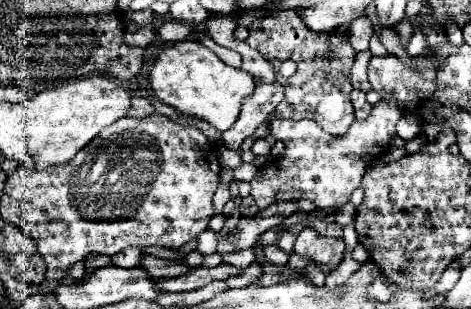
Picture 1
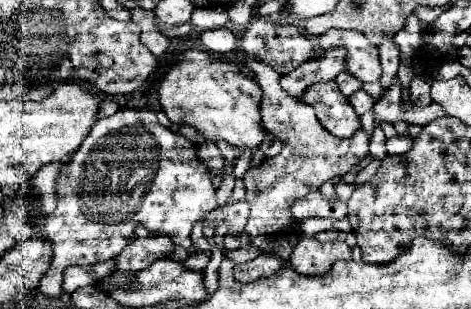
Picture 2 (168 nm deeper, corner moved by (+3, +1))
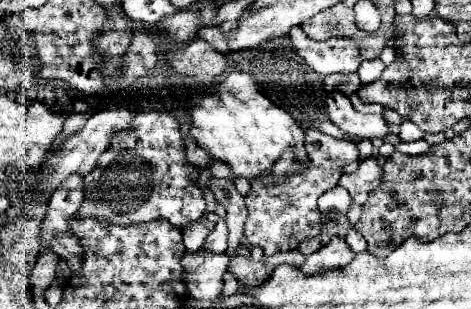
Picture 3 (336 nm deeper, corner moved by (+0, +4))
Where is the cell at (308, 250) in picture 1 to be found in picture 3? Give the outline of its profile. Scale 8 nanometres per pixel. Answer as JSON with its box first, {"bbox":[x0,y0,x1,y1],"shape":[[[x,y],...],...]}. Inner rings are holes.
{"bbox":[300,237,354,275],"shape":[[[332,237],[328,245],[310,253],[300,269],[306,275],[316,275],[316,273],[324,273],[328,269],[346,267],[348,261],[352,261],[352,259],[354,259],[354,253],[346,245],[346,241],[342,237]]]}

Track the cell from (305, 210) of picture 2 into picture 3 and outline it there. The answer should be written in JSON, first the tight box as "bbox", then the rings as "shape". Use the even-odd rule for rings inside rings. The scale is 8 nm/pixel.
{"bbox":[338,157,384,205],"shape":[[[368,157],[368,159],[364,159],[364,161],[360,163],[360,169],[358,169],[356,173],[352,173],[352,175],[342,175],[340,181],[338,181],[338,185],[346,187],[348,193],[350,193],[350,197],[352,197],[358,205],[362,205],[362,203],[366,201],[368,193],[374,191],[376,185],[380,185],[382,173],[384,173],[384,169],[378,165],[376,157]]]}

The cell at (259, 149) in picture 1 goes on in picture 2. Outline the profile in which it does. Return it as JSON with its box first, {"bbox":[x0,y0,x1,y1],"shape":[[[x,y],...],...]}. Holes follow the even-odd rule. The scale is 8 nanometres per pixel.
{"bbox":[159,50,263,148],"shape":[[[188,50],[185,56],[173,64],[163,80],[159,82],[159,102],[163,106],[163,112],[173,124],[189,124],[195,126],[205,134],[207,140],[225,140],[231,146],[241,146],[241,148],[257,148],[263,142],[261,134],[261,114],[259,114],[259,104],[261,104],[261,88],[255,80],[247,78],[241,74],[239,67],[235,63],[221,60],[210,55],[203,50]]]}

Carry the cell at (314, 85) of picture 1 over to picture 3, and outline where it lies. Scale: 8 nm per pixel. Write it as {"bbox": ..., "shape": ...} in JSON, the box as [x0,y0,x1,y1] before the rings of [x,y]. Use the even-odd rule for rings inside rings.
{"bbox":[326,91,390,139],"shape":[[[334,91],[328,95],[326,99],[326,111],[328,111],[328,117],[334,125],[338,125],[342,131],[346,131],[348,135],[358,135],[358,137],[368,137],[368,139],[374,139],[374,137],[380,137],[384,139],[390,129],[388,129],[388,123],[384,121],[382,115],[362,115],[358,113],[350,99],[346,95],[342,95],[340,91]]]}

